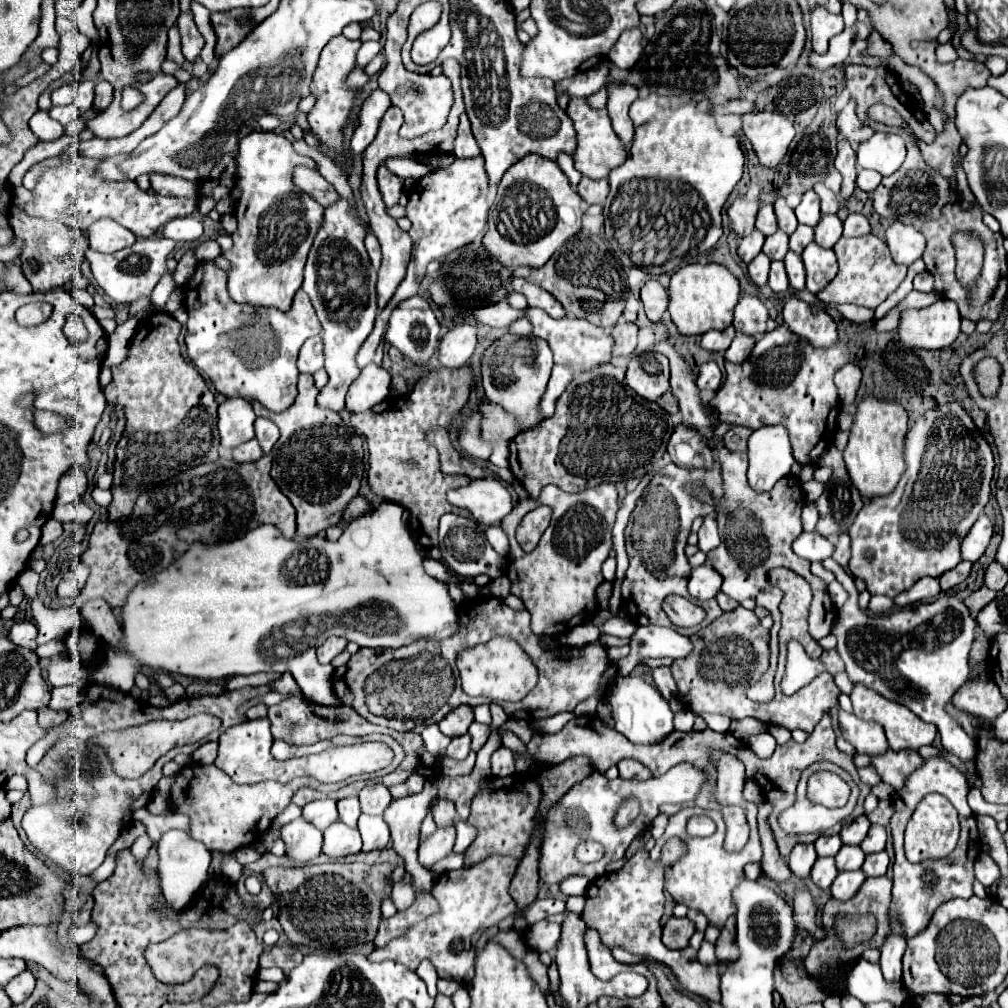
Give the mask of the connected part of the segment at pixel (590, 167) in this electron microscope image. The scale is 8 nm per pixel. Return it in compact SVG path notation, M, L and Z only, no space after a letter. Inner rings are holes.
M571 98L567 114L573 120L573 126L577 132L577 148L573 152L575 168L587 178L607 178L609 172L613 168L617 168L619 164L623 164L627 158L627 150L625 150L623 142L619 142L619 136L611 128L611 120L607 116L607 110L605 108L591 110L591 106L587 106L585 98Z

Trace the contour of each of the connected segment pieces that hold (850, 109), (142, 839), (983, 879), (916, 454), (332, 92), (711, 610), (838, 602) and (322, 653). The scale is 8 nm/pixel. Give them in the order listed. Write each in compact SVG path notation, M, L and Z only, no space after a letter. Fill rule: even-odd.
M849 102L843 108L843 112L839 114L839 118L837 118L837 130L839 130L839 136L845 138L845 140L849 140L853 148L857 148L861 142L865 142L873 134L871 128L863 126L859 122L859 118L855 114L855 102Z
M147 834L139 836L139 838L133 842L133 846L131 846L131 854L135 856L137 866L143 866L143 860L147 858L147 854L149 854L149 848L151 848L151 846L153 846L153 842L149 840L149 836L147 836Z
M979 854L979 858L975 860L975 878L987 888L993 882L997 882L997 878L1001 876L999 866L995 864L995 860L989 854Z
M957 402L929 410L915 420L905 438L905 460L907 470L903 476L905 486L901 490L901 502L893 504L893 496L873 498L863 506L853 526L849 528L853 550L849 562L851 574L865 580L869 594L885 594L889 598L895 598L903 590L911 588L919 578L939 578L943 572L955 568L961 562L959 546L989 500L989 482L993 478L995 466L993 452L987 440L979 434L971 416ZM867 552L871 552L873 556L867 558Z
M343 34L331 38L331 42L327 42L327 46L321 52L321 60L319 60L317 70L315 70L315 78L311 82L311 94L317 96L317 104L307 114L307 122L309 122L311 130L313 130L313 134L321 142L319 150L325 152L329 158L333 158L337 164L341 164L341 160L343 160L341 150L345 150L343 148L343 126L349 120L353 100L355 100L357 92L359 92L359 90L349 90L345 86L345 78L353 70L355 56L357 56L359 48L361 48L361 40L349 40Z
M697 602L703 610L705 610L705 626L707 624L711 624L723 610L719 608L719 604L717 602Z
M837 580L832 581L827 589L834 606L840 609L849 598L848 592Z
M331 636L327 638L319 648L317 648L317 660L321 664L329 664L337 654L341 654L347 646L347 640L345 638L337 638L337 636Z

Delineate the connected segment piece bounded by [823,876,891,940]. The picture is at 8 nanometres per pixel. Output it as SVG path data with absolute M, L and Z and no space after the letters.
M887 876L867 878L853 900L837 902L831 898L823 906L823 920L831 918L833 914L865 914L865 912L873 914L879 922L875 940L883 940L889 930L887 922L889 904L891 904L891 880Z

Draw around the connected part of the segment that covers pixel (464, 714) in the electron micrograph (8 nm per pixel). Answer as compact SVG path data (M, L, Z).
M465 704L465 706L453 708L437 726L439 726L439 730L441 730L443 734L455 738L455 736L467 734L467 730L469 730L469 726L471 726L473 720L475 720L475 716L473 716L473 706L467 706L467 704Z

